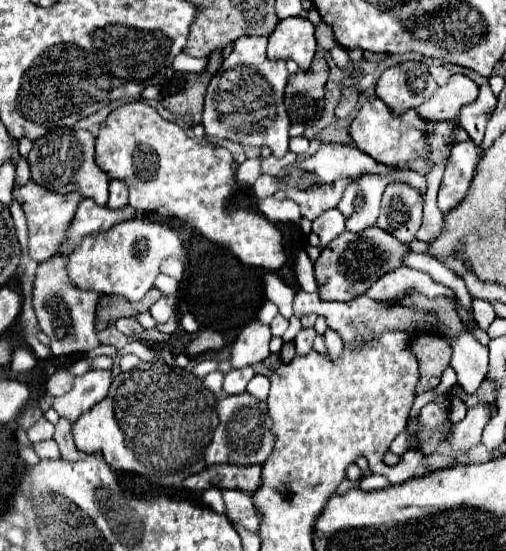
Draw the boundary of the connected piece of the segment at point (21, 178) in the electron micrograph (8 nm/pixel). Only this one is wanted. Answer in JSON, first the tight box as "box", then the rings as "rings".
{"box":[16,155,30,185],"rings":[[[20,155],[18,157],[18,165],[16,165],[16,185],[26,185],[30,181],[30,169],[28,169],[28,163],[26,159]]]}

